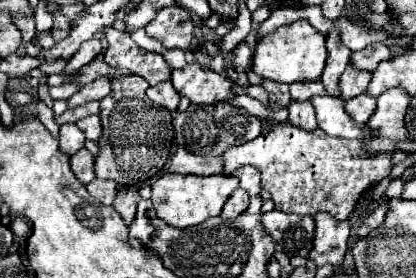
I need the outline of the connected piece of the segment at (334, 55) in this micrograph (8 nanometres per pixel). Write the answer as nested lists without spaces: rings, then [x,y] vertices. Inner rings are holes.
[[[331,30],[327,34],[327,50],[329,50],[329,56],[327,56],[327,64],[325,64],[325,70],[321,74],[321,80],[323,80],[323,86],[325,86],[329,96],[339,96],[337,80],[339,80],[341,72],[347,68],[351,50],[341,44],[337,30]]]

